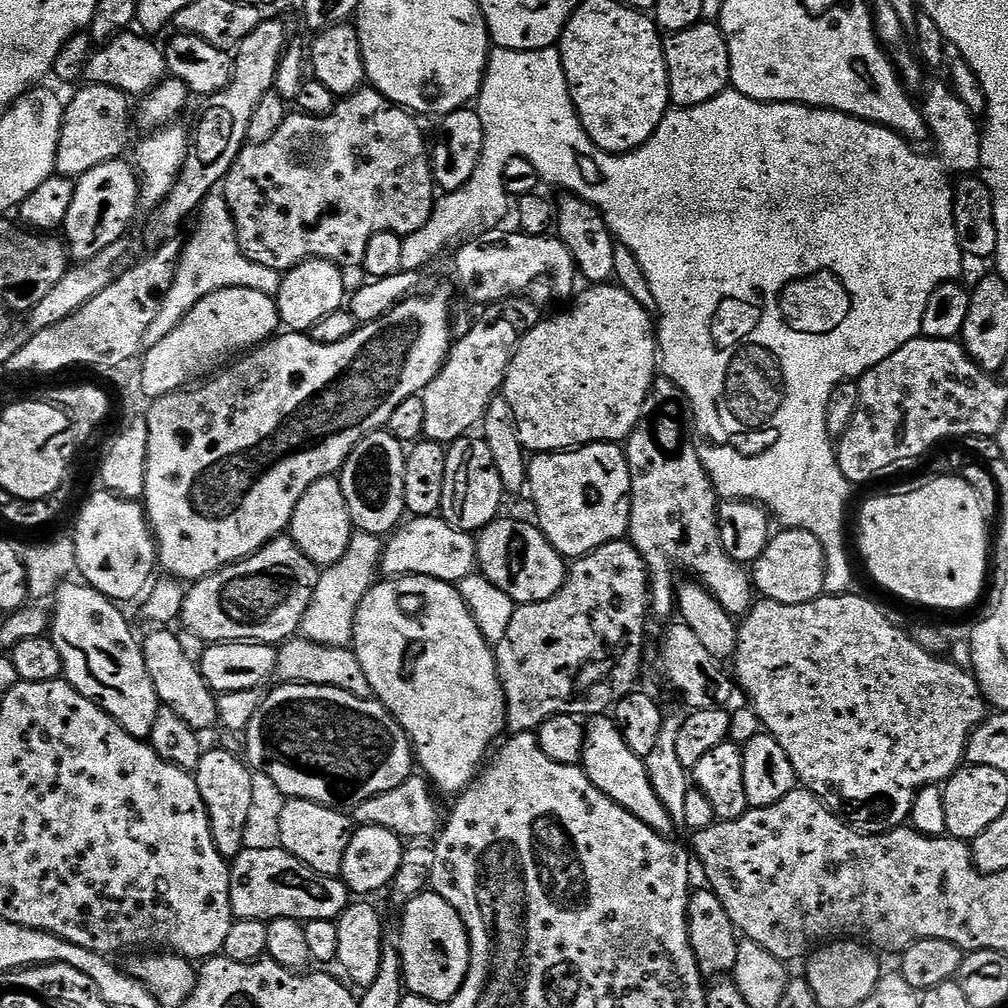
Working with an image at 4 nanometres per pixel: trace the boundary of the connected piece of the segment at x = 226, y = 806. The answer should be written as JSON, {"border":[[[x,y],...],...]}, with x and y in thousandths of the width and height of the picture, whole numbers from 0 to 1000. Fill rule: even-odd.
{"border":[[[207,741],[196,756],[192,767],[194,779],[200,788],[200,796],[204,796],[212,839],[216,839],[222,852],[227,855],[242,844],[244,840],[242,828],[246,825],[246,813],[250,810],[251,767],[239,751],[238,754],[232,747],[225,746],[222,742]]]}

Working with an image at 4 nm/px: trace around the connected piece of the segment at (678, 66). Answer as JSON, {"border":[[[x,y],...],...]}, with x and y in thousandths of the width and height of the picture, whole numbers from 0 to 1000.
{"border":[[[695,22],[688,28],[666,33],[659,40],[659,61],[663,66],[663,94],[666,102],[673,107],[688,107],[696,101],[704,101],[712,93],[716,93],[724,83],[724,54],[720,46],[720,38],[713,27],[706,22]]]}

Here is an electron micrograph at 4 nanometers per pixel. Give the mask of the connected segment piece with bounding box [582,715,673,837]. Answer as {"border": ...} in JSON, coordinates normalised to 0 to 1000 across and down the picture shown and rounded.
{"border":[[[602,709],[592,710],[582,719],[577,761],[590,782],[597,784],[597,788],[601,788],[609,796],[613,796],[613,800],[617,800],[622,806],[629,808],[629,812],[641,815],[645,823],[655,829],[668,828],[668,807],[649,784],[647,773],[643,770],[642,757],[633,748],[629,748],[625,740],[621,740],[610,713]]]}

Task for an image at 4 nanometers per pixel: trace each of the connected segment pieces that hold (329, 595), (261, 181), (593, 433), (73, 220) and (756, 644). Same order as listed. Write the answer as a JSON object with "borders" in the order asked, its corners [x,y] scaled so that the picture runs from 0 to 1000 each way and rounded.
{"borders":[[[[354,527],[347,542],[343,542],[340,556],[318,566],[315,581],[312,581],[312,593],[308,593],[308,601],[304,601],[304,609],[298,618],[301,634],[324,643],[345,643],[348,640],[355,601],[370,579],[374,578],[381,541],[378,533]]],[[[368,85],[358,86],[357,90],[342,95],[333,106],[323,115],[308,115],[297,109],[286,113],[280,125],[276,125],[272,137],[268,141],[246,143],[236,153],[232,165],[226,170],[220,189],[228,212],[232,216],[232,224],[236,232],[236,240],[240,244],[242,254],[260,264],[272,267],[273,270],[283,271],[309,256],[312,258],[325,258],[329,262],[336,262],[338,267],[356,267],[363,256],[363,240],[371,236],[373,230],[394,230],[397,234],[407,234],[415,229],[429,215],[429,207],[435,198],[435,188],[429,177],[429,160],[427,158],[426,140],[421,140],[421,131],[413,124],[414,116],[404,107],[396,107],[388,103],[384,97]]],[[[610,280],[589,282],[580,287],[575,295],[574,293],[570,295],[571,303],[564,310],[560,310],[557,313],[548,313],[545,317],[544,314],[537,316],[535,321],[531,321],[517,332],[516,340],[512,342],[512,350],[508,353],[504,370],[500,376],[498,391],[506,399],[506,407],[510,407],[516,440],[528,450],[562,448],[569,444],[578,444],[581,440],[622,438],[640,412],[641,402],[644,400],[645,390],[648,388],[649,378],[653,373],[653,325],[649,320],[648,311],[638,306],[633,300],[629,300],[629,296],[625,296],[625,292],[621,292],[621,288]]],[[[123,157],[97,164],[74,180],[73,200],[69,200],[69,212],[62,227],[63,237],[75,260],[91,260],[94,254],[111,246],[127,230],[135,205],[140,205],[139,176],[132,164]]],[[[818,589],[810,595],[795,599],[777,599],[767,595],[755,594],[747,598],[742,610],[732,619],[732,634],[728,655],[730,654],[730,675],[736,686],[742,689],[741,697],[754,713],[757,725],[767,730],[780,744],[780,752],[790,765],[791,775],[801,785],[807,786],[817,795],[826,806],[832,808],[838,817],[844,817],[851,825],[862,829],[875,829],[888,821],[896,821],[902,816],[909,789],[922,780],[936,779],[954,761],[960,745],[960,734],[970,719],[975,718],[982,702],[972,688],[972,679],[963,666],[951,663],[936,650],[921,647],[909,633],[900,631],[889,619],[881,616],[881,611],[865,595],[846,589]]]]}

